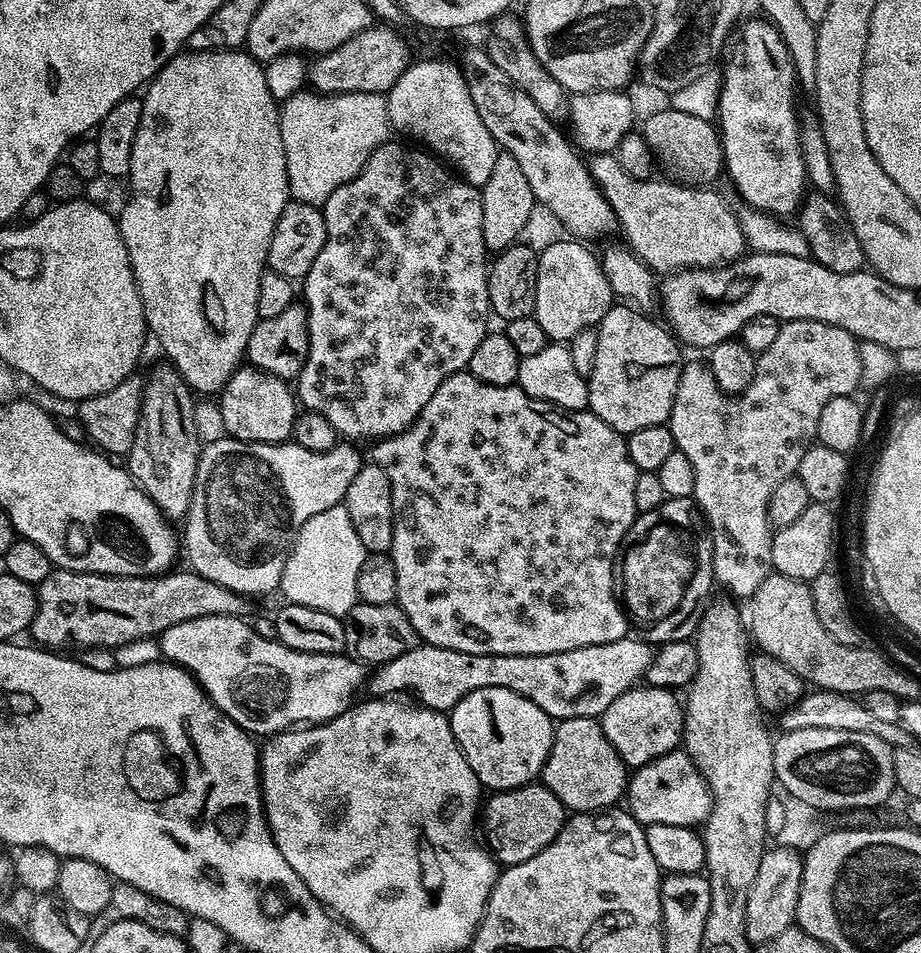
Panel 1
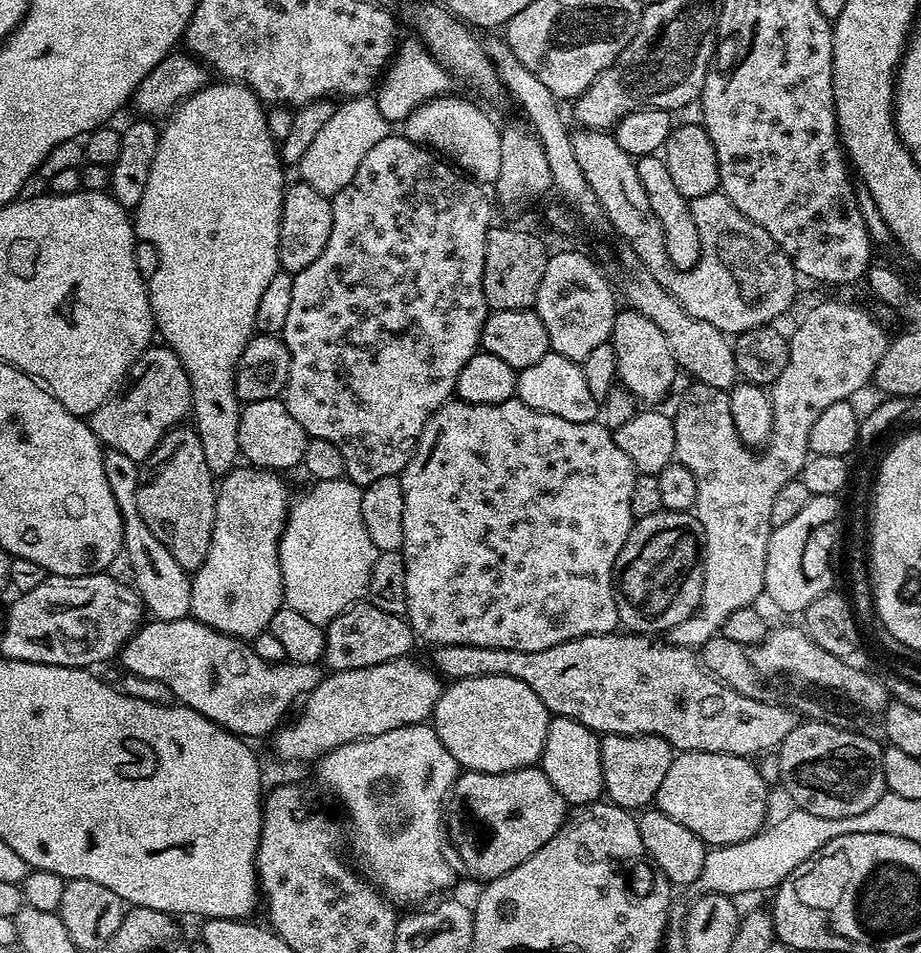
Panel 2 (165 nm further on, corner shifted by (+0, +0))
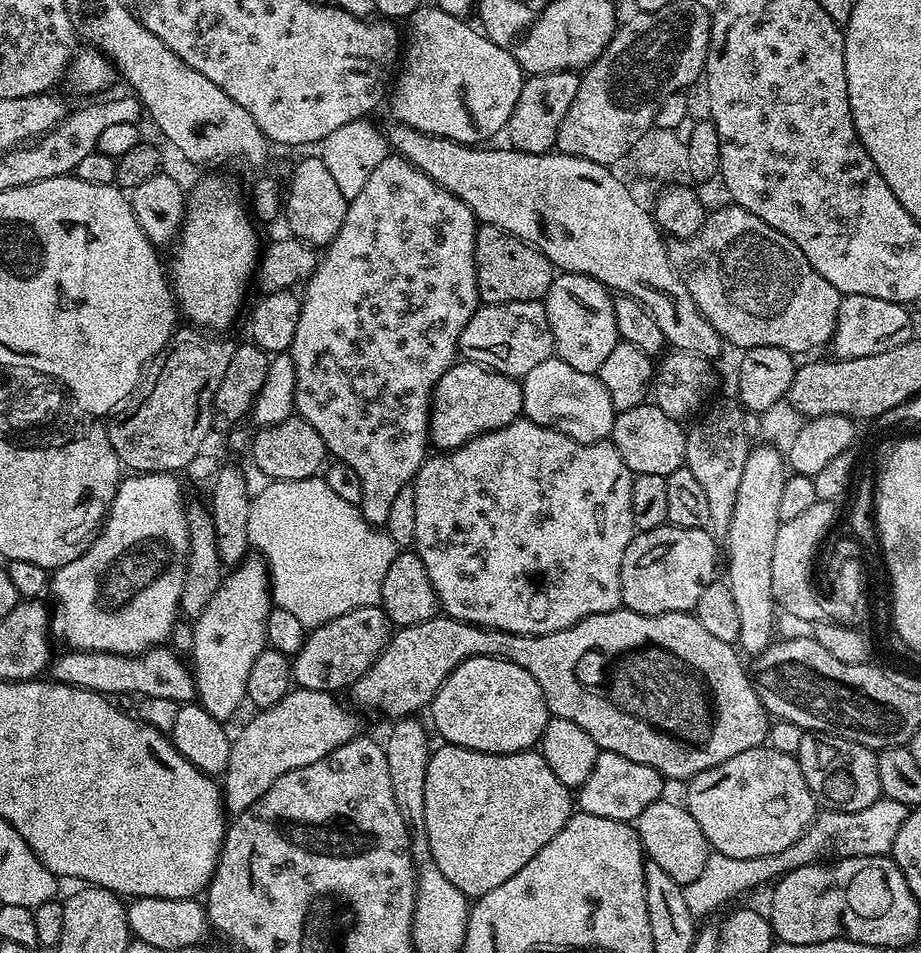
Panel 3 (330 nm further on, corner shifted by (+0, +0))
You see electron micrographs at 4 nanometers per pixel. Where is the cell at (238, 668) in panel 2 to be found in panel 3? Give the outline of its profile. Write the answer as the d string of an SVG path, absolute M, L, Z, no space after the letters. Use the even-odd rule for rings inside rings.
M157 646L141 652L139 656L123 656L113 652L78 652L64 650L50 664L50 676L57 684L69 684L71 688L85 688L91 692L102 692L109 698L116 696L153 696L156 700L188 702L196 696L196 682L189 665L171 647Z

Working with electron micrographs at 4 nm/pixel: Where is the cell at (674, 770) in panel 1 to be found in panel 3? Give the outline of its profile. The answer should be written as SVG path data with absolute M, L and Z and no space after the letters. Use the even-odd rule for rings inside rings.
M771 746L734 754L734 758L726 758L726 762L693 776L687 781L686 788L688 812L694 814L694 822L702 826L702 834L706 834L711 851L726 854L726 858L762 858L778 854L786 850L786 846L794 846L818 815L817 798L810 786L806 786L806 778L802 778L795 755L780 753Z

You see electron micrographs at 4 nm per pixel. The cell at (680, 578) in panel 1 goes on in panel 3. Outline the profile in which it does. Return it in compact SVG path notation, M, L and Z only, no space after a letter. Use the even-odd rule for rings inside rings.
M663 524L661 528L636 532L630 546L626 546L626 554L622 558L623 607L634 610L638 614L661 616L667 612L691 613L695 609L698 598L702 598L702 590L717 579L716 576L716 540L708 528L679 528L673 524Z

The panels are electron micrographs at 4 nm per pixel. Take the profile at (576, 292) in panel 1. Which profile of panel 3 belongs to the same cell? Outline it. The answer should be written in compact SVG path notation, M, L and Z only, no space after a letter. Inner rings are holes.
M560 272L553 275L552 285L542 303L552 331L552 347L562 362L593 374L599 373L602 362L620 340L614 318L614 296L594 278L577 272Z

